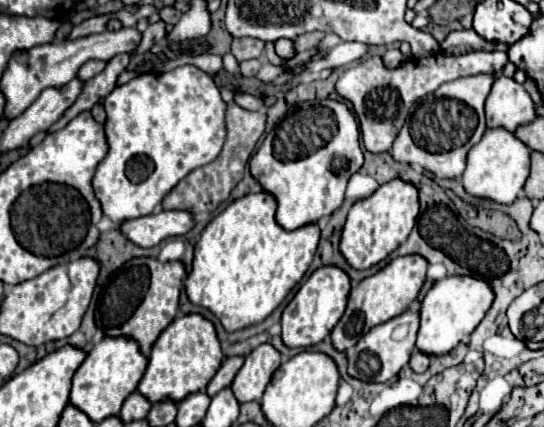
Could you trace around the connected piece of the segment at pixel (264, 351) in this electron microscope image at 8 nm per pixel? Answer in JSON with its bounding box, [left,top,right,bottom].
[231,343,281,403]

